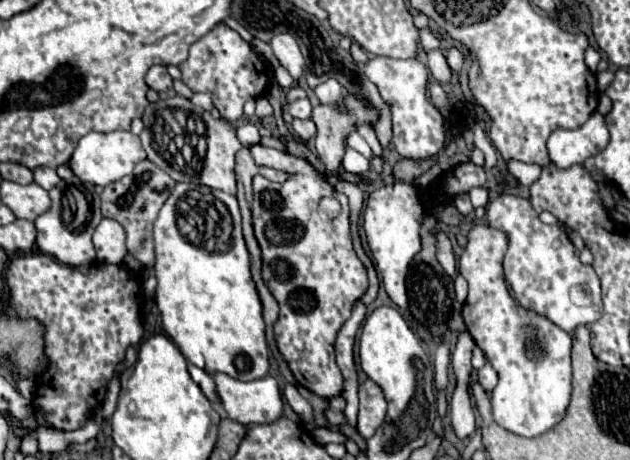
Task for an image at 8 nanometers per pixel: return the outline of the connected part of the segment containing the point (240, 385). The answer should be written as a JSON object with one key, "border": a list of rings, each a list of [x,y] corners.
{"border":[[[217,372],[217,374],[211,374],[211,378],[215,382],[215,390],[217,390],[219,402],[225,410],[227,418],[249,426],[249,424],[271,424],[283,414],[283,402],[281,402],[279,386],[277,386],[277,380],[273,376],[263,376],[259,380],[241,382],[241,380],[227,376],[227,374]]]}

